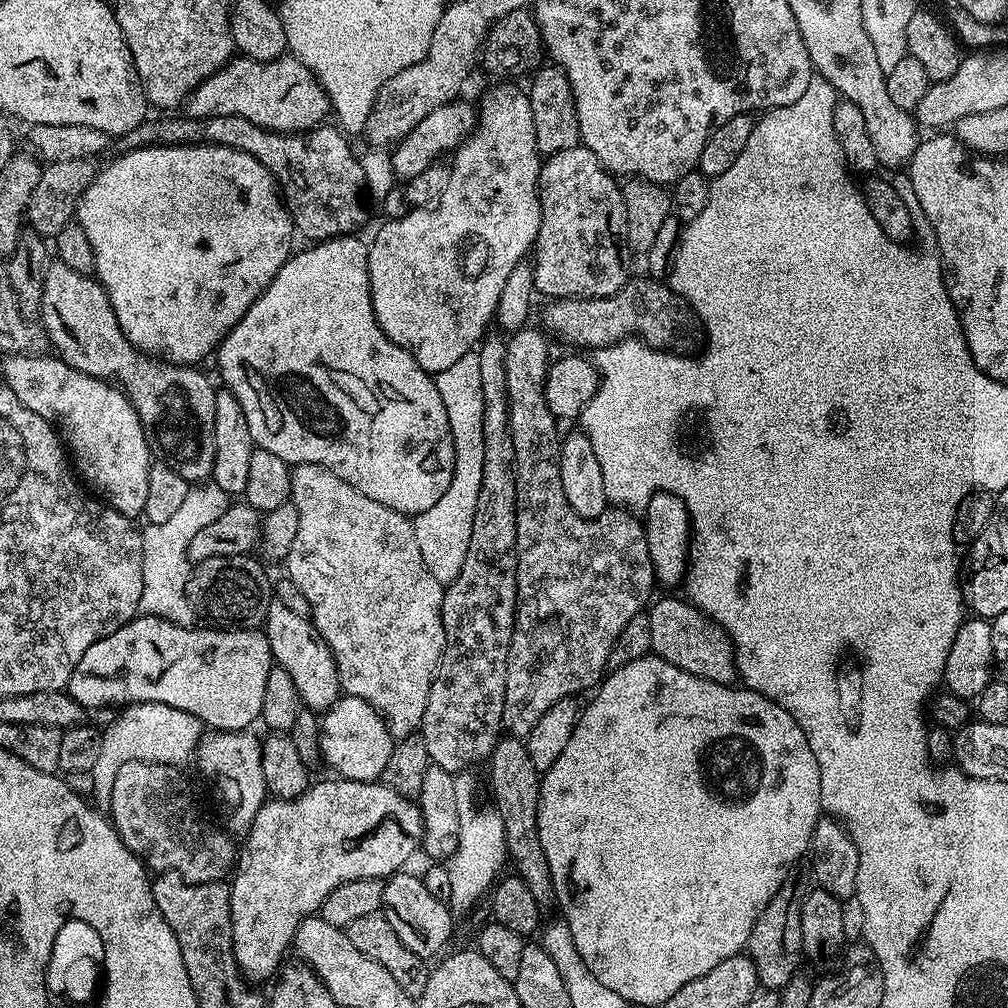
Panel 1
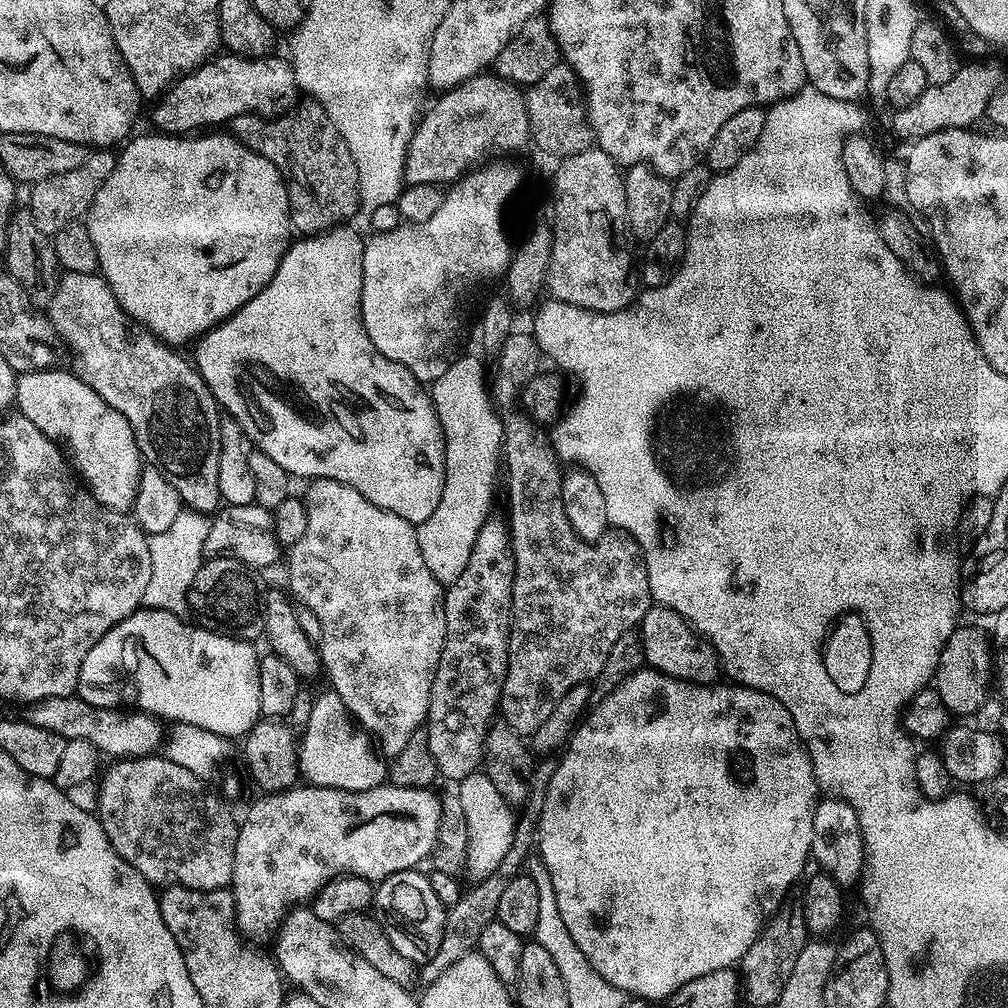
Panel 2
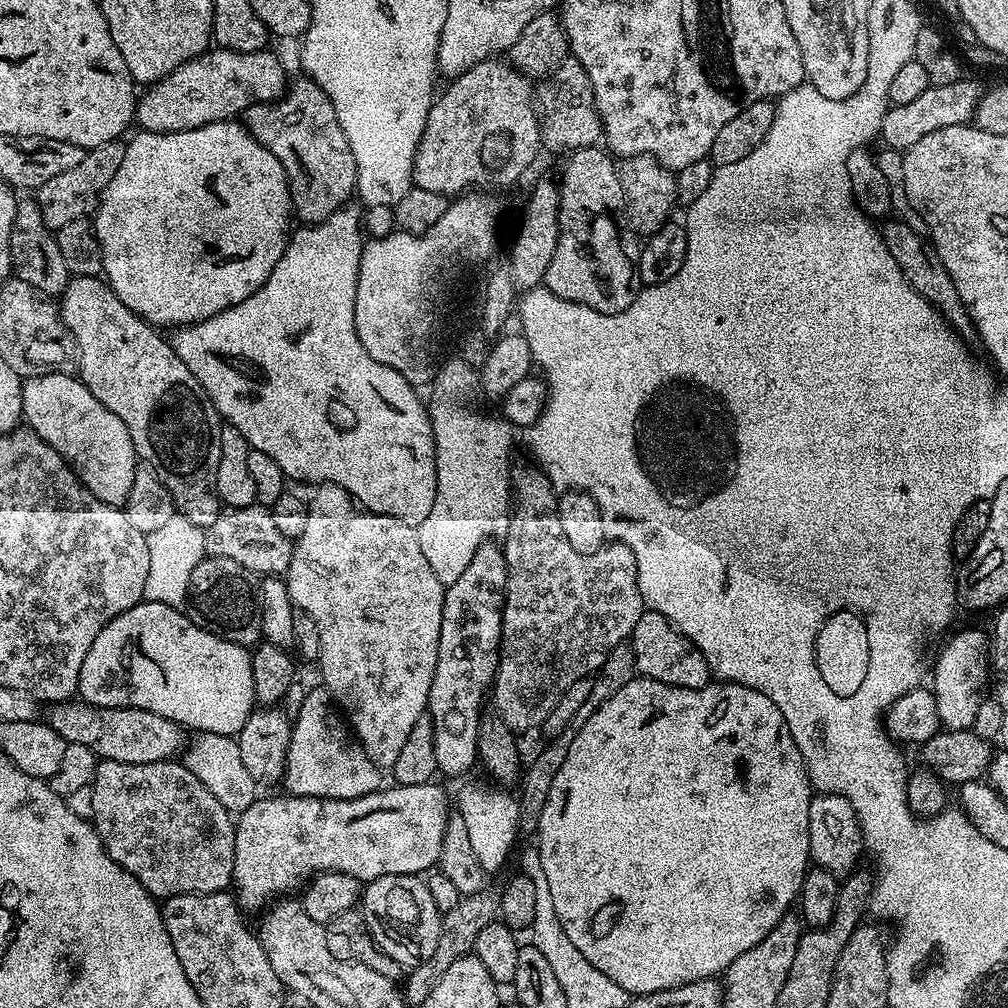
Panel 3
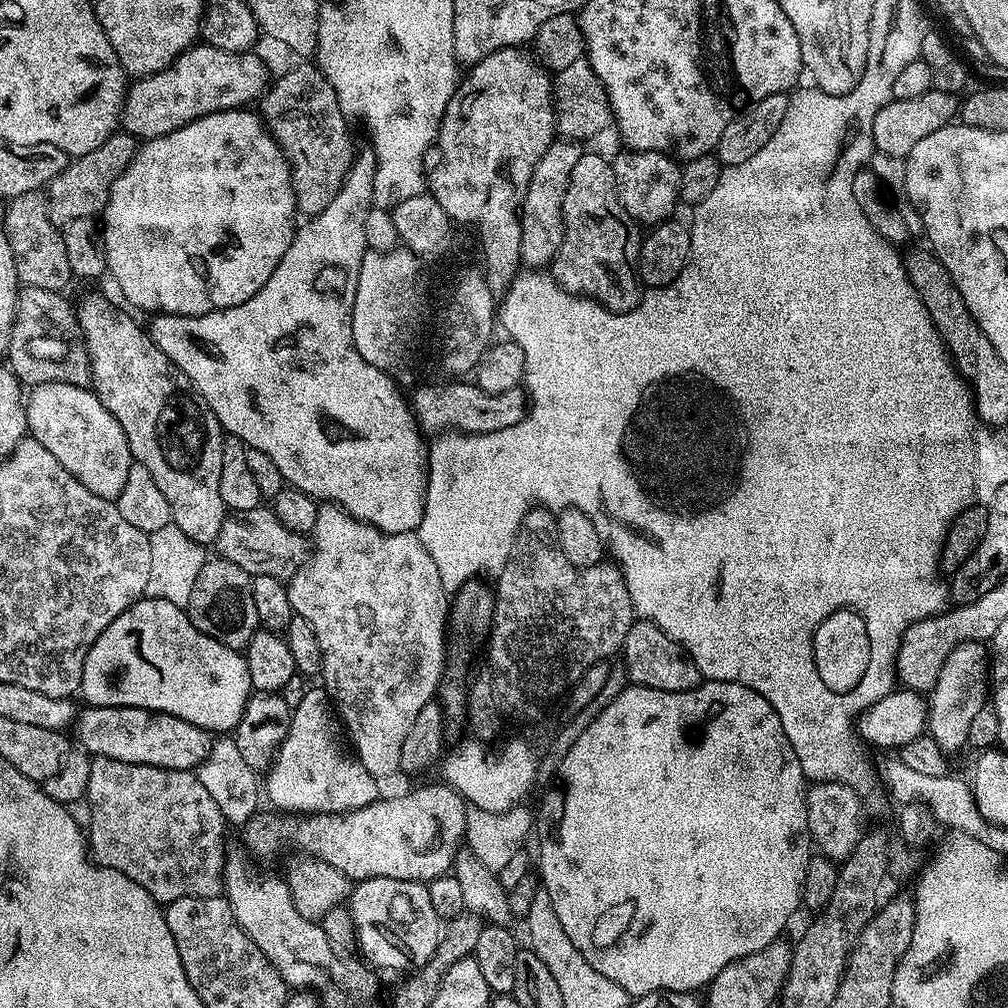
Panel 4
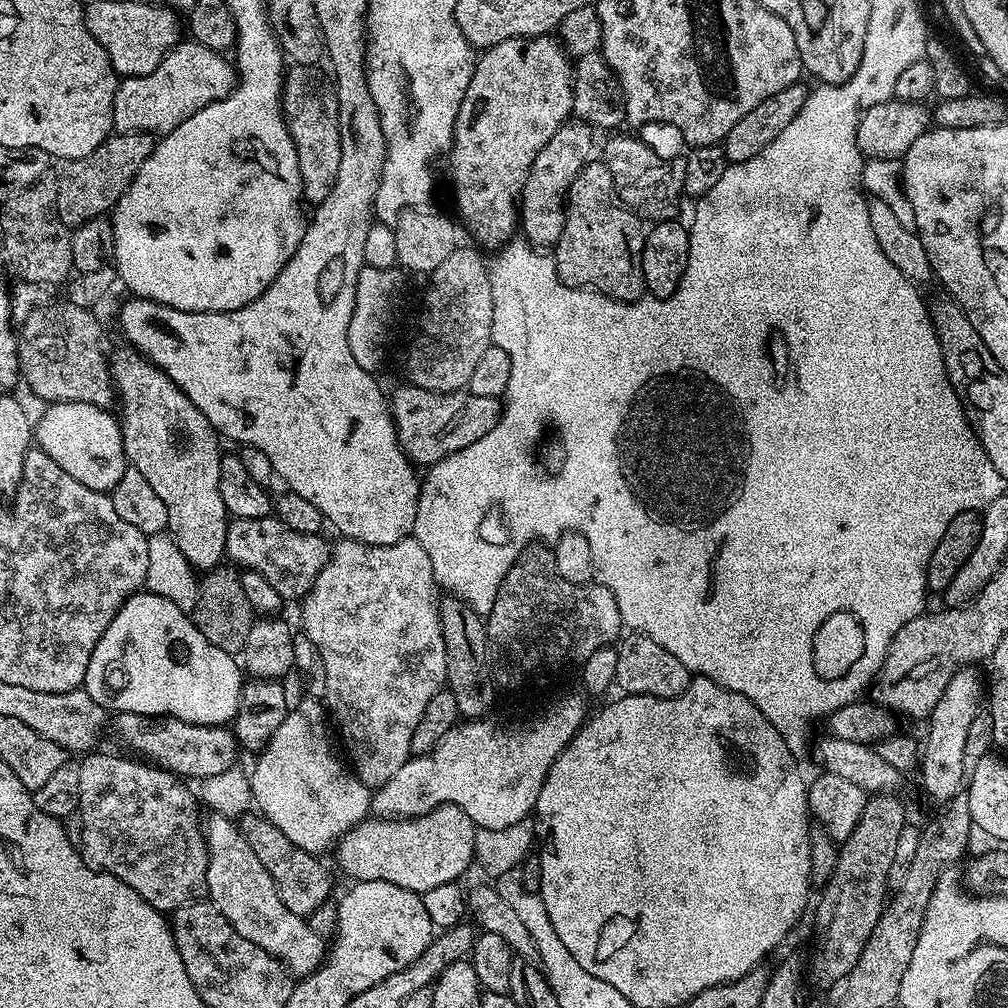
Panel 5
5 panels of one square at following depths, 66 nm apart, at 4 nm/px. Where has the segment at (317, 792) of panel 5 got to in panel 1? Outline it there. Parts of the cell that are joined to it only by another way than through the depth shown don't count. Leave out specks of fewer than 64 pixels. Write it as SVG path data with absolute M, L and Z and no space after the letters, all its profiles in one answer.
M341 695L333 708L323 713L320 725L320 751L323 763L333 768L337 777L345 780L376 782L383 777L386 762L390 762L393 738L384 725L384 718L362 698Z

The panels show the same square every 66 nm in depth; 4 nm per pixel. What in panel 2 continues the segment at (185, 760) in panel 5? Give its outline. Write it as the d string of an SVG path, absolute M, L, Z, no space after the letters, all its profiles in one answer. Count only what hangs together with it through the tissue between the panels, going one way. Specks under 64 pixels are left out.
M79 694L42 698L32 704L25 704L22 708L22 718L30 722L30 726L42 726L42 730L54 730L54 734L62 734L62 738L66 741L90 742L105 757L112 756L108 758L151 756L162 742L159 726L161 723L157 717L139 710L99 708L86 702Z

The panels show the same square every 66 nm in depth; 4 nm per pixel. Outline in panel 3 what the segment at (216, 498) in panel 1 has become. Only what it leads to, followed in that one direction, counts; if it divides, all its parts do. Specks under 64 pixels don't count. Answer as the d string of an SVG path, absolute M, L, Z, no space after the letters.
M177 514L158 530L147 533L148 549L150 550L150 574L146 578L144 600L162 602L171 608L183 609L188 599L190 574L194 574L194 566L203 560L204 528L190 522L183 514Z

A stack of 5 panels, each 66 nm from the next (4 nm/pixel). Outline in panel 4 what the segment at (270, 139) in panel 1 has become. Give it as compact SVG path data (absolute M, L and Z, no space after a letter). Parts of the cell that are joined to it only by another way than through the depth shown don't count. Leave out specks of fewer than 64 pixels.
M312 62L296 63L300 64L294 65L289 72L284 72L277 80L275 77L271 81L270 87L258 101L258 111L269 132L283 150L288 168L292 171L292 189L296 195L297 209L305 217L311 218L326 210L330 202L334 202L334 194L338 194L352 165L354 148L352 152L352 136L348 133L349 117L342 110L338 94L334 94L334 86L330 86L324 71Z

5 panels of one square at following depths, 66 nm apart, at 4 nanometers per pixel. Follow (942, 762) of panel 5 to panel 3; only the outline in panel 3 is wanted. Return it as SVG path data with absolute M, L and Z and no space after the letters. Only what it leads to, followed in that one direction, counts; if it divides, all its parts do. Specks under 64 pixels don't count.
M976 628L956 633L936 656L936 669L931 669L930 687L938 702L938 718L948 730L968 730L986 698L984 687L990 684L990 640Z

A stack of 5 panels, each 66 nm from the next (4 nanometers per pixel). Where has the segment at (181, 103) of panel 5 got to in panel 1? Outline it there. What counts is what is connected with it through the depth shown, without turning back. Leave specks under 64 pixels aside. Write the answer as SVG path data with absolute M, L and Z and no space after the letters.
M233 58L189 94L186 112L196 120L211 116L237 116L270 132L306 132L327 121L324 119L330 116L330 105L324 88L300 60Z

